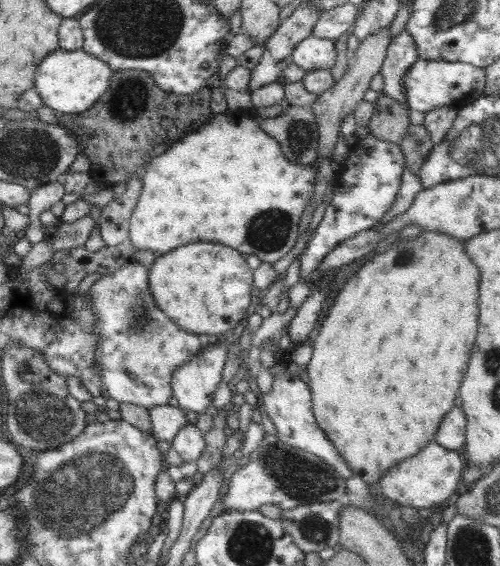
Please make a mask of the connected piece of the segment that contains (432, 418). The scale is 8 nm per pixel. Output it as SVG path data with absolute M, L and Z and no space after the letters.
M422 230L416 237L397 238L385 252L372 257L372 260L360 267L356 274L343 285L342 290L334 298L328 314L322 319L318 337L313 345L314 357L310 359L310 365L308 365L308 375L310 375L308 387L312 393L314 417L318 427L332 441L336 453L350 467L353 477L360 477L368 486L376 487L381 481L382 473L386 473L386 469L416 455L425 444L434 441L442 417L455 406L454 401L459 396L458 387L464 379L468 359L476 341L476 327L478 327L478 269L466 257L464 247L460 243L464 241L454 239L446 233L426 230Z

